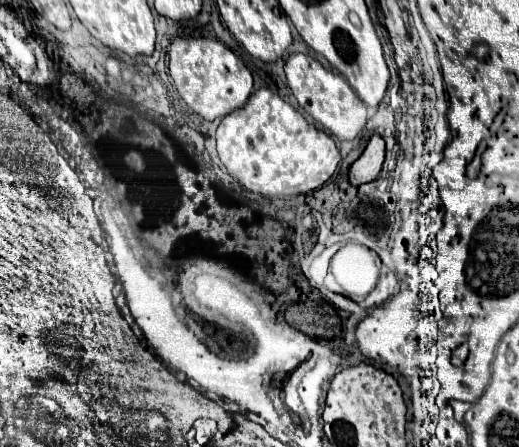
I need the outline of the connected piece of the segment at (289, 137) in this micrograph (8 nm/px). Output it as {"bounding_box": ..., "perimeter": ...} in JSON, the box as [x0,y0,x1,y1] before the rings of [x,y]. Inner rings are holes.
{"bounding_box":[216,89,340,197],"perimeter":[[[258,89],[248,103],[222,119],[216,131],[218,155],[228,173],[262,197],[288,197],[320,189],[336,171],[340,151],[334,139],[310,125],[270,89]]]}

